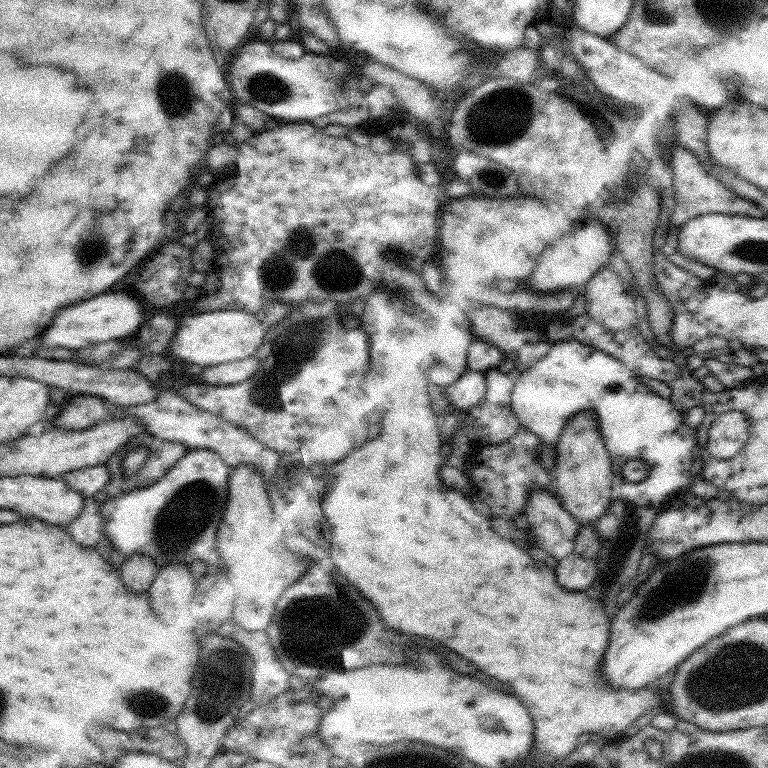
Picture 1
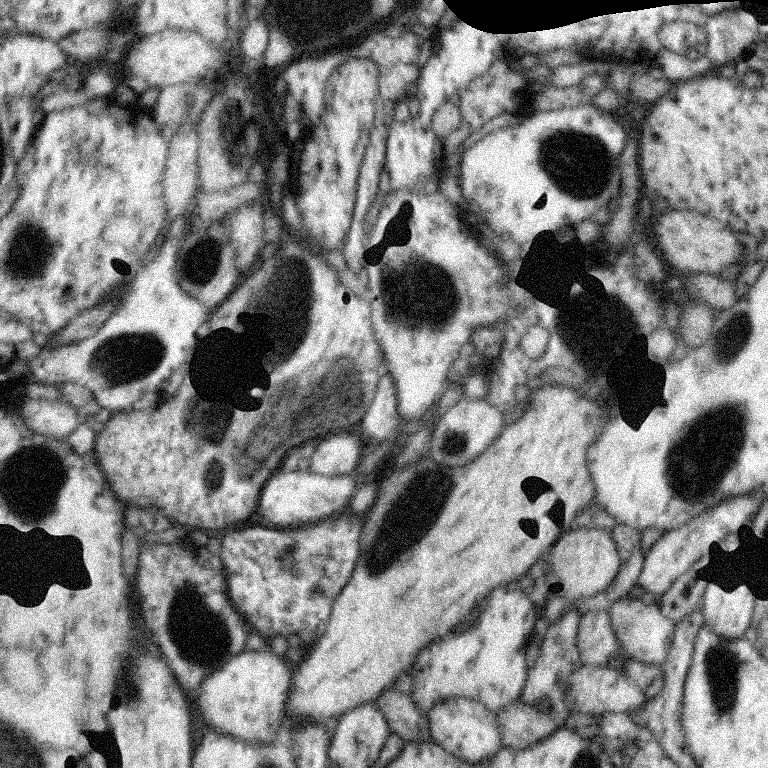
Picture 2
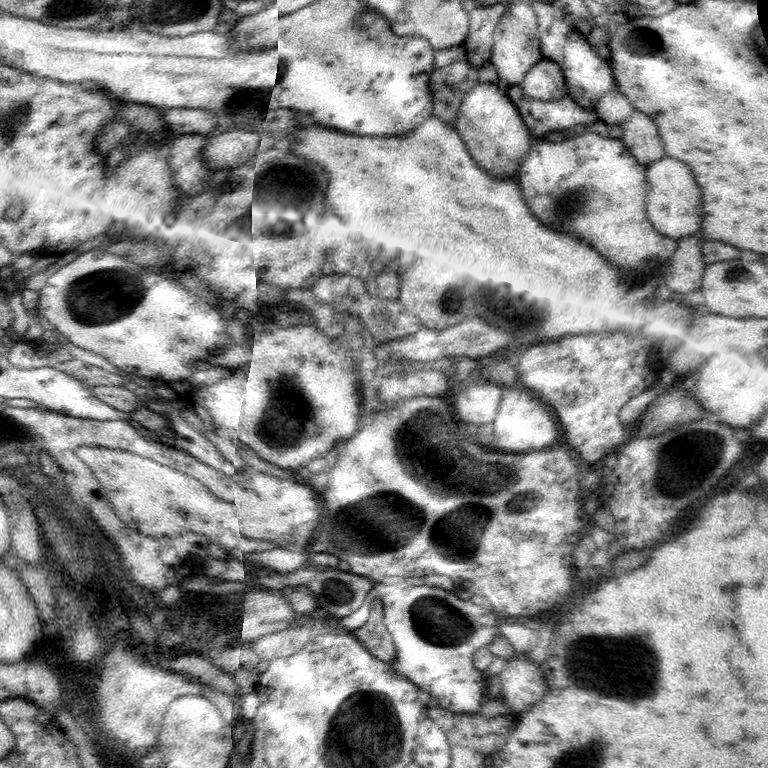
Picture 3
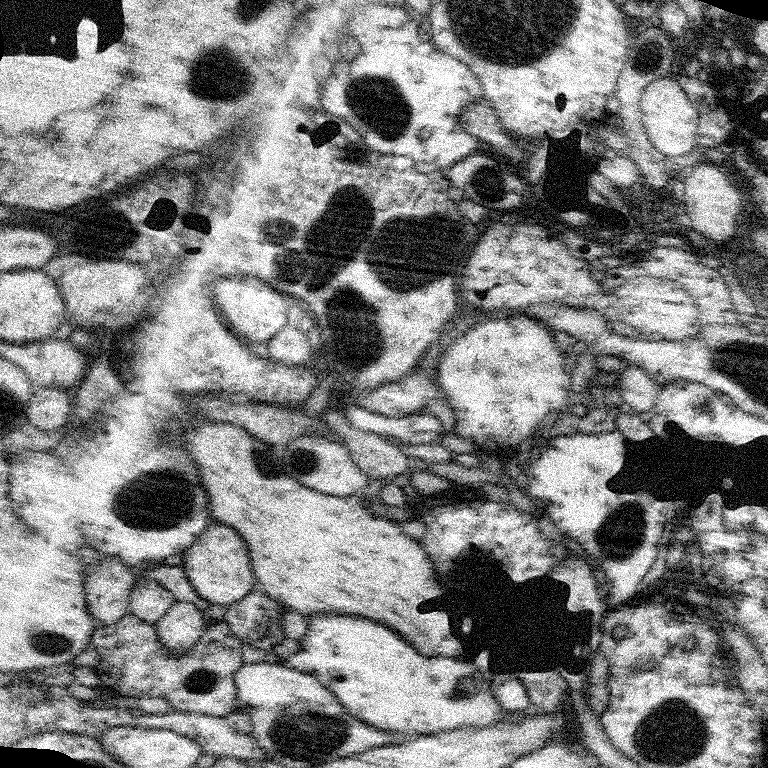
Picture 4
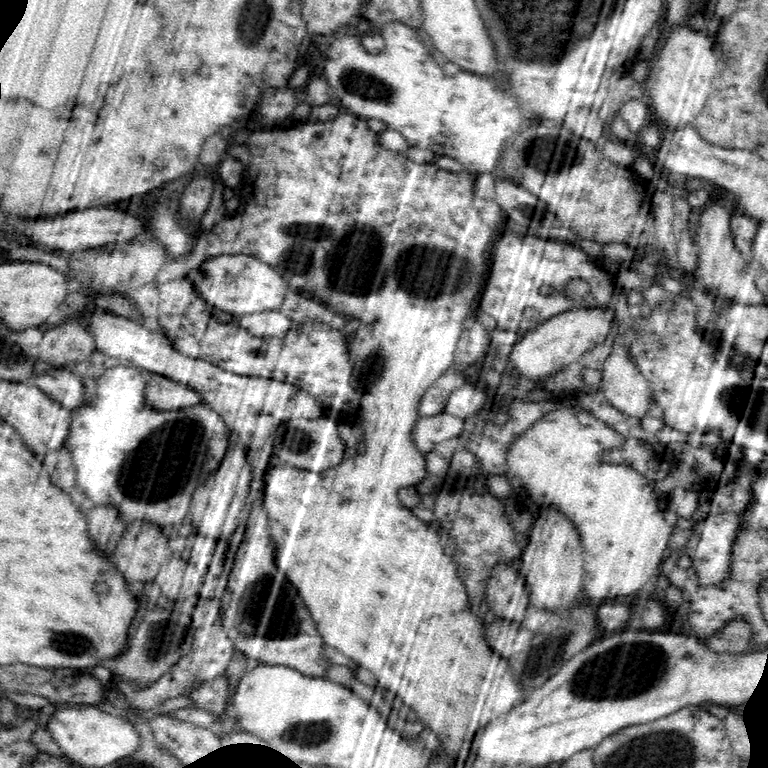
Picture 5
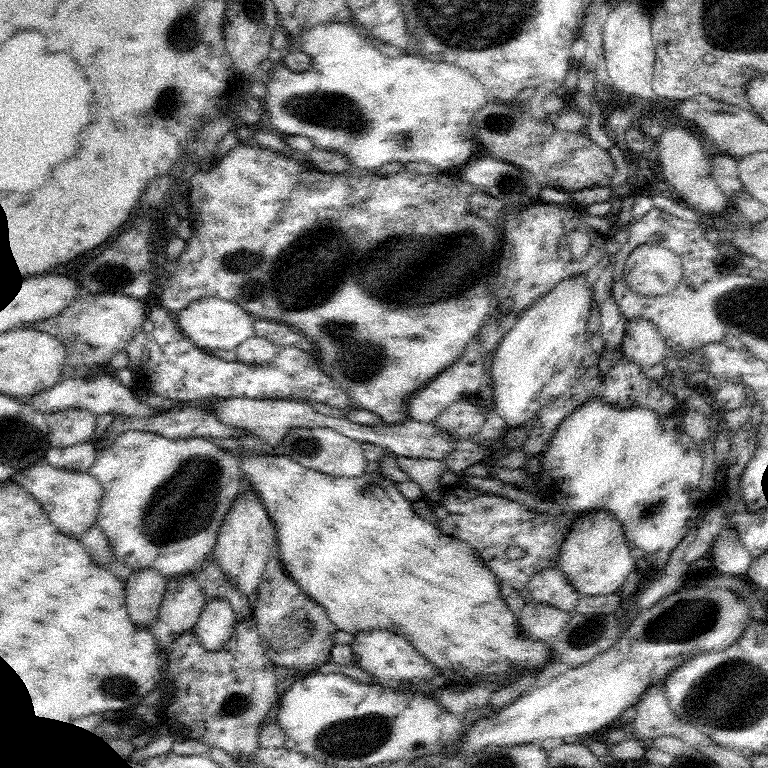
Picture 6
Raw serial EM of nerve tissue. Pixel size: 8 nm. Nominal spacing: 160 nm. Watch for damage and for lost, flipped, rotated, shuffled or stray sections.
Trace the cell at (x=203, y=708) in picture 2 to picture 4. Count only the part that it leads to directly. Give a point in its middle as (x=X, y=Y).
(x=26, y=305)

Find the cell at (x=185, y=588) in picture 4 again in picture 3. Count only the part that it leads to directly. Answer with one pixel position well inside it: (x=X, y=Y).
(x=538, y=117)

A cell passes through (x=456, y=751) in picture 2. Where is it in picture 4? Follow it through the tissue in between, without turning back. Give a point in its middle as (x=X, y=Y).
(x=44, y=487)

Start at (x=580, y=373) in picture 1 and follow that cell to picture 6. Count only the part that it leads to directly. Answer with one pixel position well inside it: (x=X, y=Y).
(x=644, y=470)

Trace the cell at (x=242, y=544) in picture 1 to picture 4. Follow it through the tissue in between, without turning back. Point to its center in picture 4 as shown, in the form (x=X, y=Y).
(x=217, y=566)

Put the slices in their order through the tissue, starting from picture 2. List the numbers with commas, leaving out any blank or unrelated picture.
2, 3, 4, 6, 5, 1

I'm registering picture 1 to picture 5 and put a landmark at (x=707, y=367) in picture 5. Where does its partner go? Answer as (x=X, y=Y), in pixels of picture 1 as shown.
(x=694, y=288)

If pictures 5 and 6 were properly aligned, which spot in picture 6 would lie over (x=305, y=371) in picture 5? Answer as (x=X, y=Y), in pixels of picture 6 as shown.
(x=289, y=381)

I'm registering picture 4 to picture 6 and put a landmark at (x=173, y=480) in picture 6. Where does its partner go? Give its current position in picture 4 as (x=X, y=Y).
(x=156, y=465)

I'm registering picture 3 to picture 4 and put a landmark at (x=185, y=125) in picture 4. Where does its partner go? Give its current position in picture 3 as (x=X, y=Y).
(x=639, y=597)

